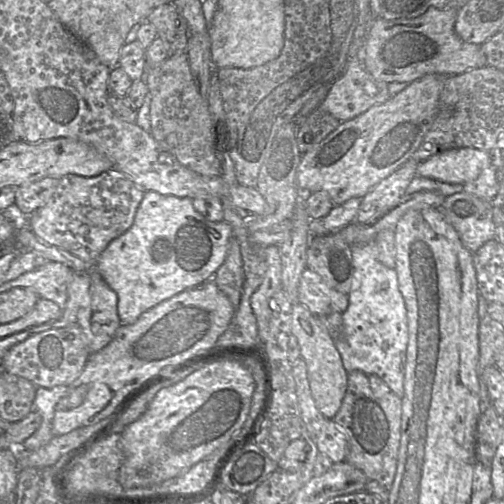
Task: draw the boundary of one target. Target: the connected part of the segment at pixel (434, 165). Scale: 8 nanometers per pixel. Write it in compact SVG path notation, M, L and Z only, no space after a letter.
M455 148L420 162L417 175L444 183L465 184L475 180L491 164L489 151Z

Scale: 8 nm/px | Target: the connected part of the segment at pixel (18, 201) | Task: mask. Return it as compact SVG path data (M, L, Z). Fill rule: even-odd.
M44 178L33 183L15 188L15 203L24 217L29 217L34 210L43 206L54 192L59 179Z

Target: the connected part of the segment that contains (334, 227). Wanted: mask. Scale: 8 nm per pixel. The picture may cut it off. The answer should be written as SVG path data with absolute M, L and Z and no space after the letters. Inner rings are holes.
M351 198L333 209L324 217L309 221L308 229L311 235L338 233L342 228L355 222L361 199Z

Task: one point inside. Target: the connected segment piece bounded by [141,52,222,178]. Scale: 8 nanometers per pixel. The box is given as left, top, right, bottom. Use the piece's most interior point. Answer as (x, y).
(181, 123)

